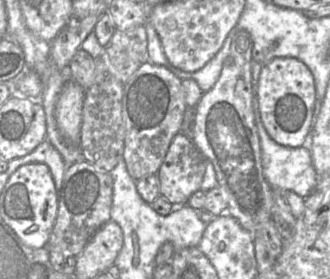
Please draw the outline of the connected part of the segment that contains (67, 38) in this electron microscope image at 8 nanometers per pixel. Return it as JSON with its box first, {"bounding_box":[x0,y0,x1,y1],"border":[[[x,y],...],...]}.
{"bounding_box":[50,16,100,70],"border":[[[88,16],[77,20],[72,18],[50,42],[50,57],[57,70],[68,68],[71,59],[89,33],[94,32],[95,25],[100,17]]]}

